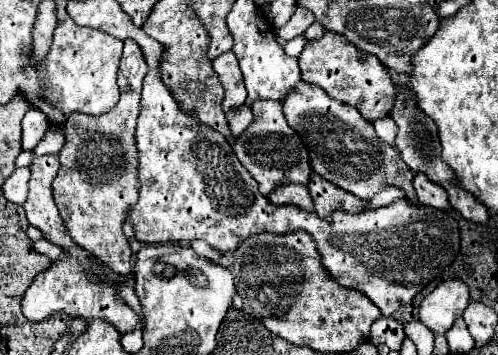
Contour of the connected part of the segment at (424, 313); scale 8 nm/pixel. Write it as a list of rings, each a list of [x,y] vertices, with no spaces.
[[[449,279],[437,285],[421,303],[419,321],[435,335],[445,335],[453,321],[463,315],[469,303],[469,289],[459,279]]]

